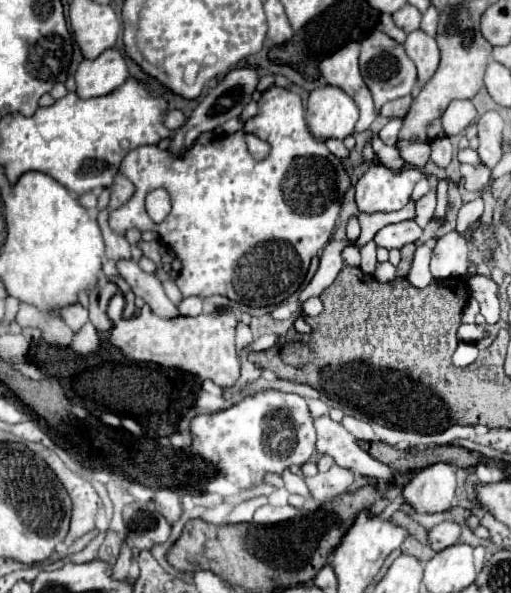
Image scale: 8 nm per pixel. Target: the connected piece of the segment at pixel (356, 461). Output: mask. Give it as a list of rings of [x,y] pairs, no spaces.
[[[329,416],[315,418],[317,428],[317,450],[321,454],[329,454],[339,466],[353,470],[357,474],[369,476],[379,484],[391,482],[393,472],[371,458],[363,448],[359,448],[353,434],[349,434],[339,422],[333,422]]]

